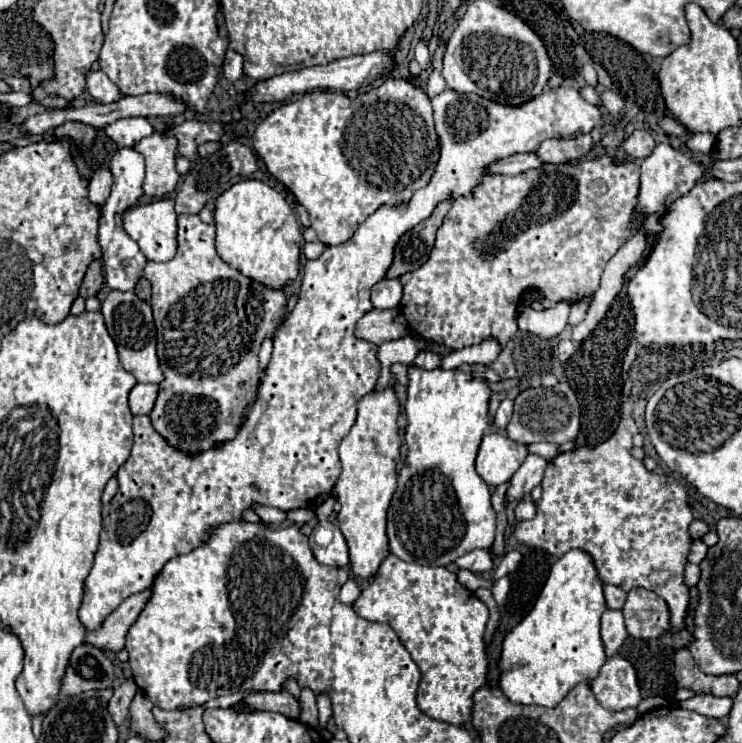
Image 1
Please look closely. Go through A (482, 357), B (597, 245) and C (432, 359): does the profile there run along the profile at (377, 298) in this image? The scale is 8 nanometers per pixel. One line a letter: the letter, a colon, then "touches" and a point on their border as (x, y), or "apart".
A: apart
B: touches (402, 292)
C: apart

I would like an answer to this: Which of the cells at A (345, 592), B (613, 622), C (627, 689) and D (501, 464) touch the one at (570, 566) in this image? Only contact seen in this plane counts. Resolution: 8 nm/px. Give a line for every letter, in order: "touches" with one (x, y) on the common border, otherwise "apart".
A: apart
B: touches (600, 634)
C: touches (599, 670)
D: apart

